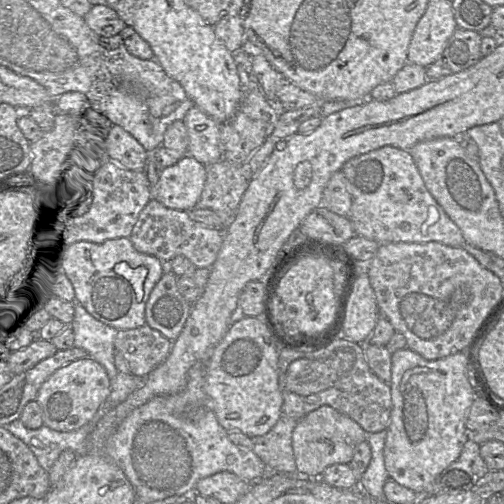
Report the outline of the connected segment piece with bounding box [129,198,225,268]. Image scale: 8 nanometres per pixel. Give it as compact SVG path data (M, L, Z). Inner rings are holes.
M151 198L140 212L129 239L138 252L155 256L162 261L170 261L175 256L182 255L196 268L210 268L216 260L224 232L193 221L187 211L167 208Z

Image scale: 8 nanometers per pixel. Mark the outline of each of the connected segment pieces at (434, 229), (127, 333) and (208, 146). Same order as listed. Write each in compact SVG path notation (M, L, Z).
M384 146L351 158L342 166L341 171L347 180L347 190L352 198L352 206L347 217L356 235L379 244L435 241L451 247L462 247L465 243L461 230L427 190L409 150Z
M147 324L129 330L118 330L114 340L115 352L122 354L130 373L146 377L167 357L172 343Z
M193 106L182 120L189 136L188 154L203 165L216 163L222 159L220 128L216 122L200 108Z

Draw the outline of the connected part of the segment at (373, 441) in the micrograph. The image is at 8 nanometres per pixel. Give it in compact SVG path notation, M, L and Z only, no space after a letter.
M386 430L367 433L366 440L371 448L371 460L358 481L358 487L363 492L377 499L385 499L383 487L389 479L384 459L386 436Z

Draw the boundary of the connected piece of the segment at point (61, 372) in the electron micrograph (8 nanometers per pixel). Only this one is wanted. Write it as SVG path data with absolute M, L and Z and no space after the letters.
M89 356L58 368L40 386L35 400L43 412L43 424L57 431L72 431L85 424L95 426L95 414L110 395L110 380L104 367Z

